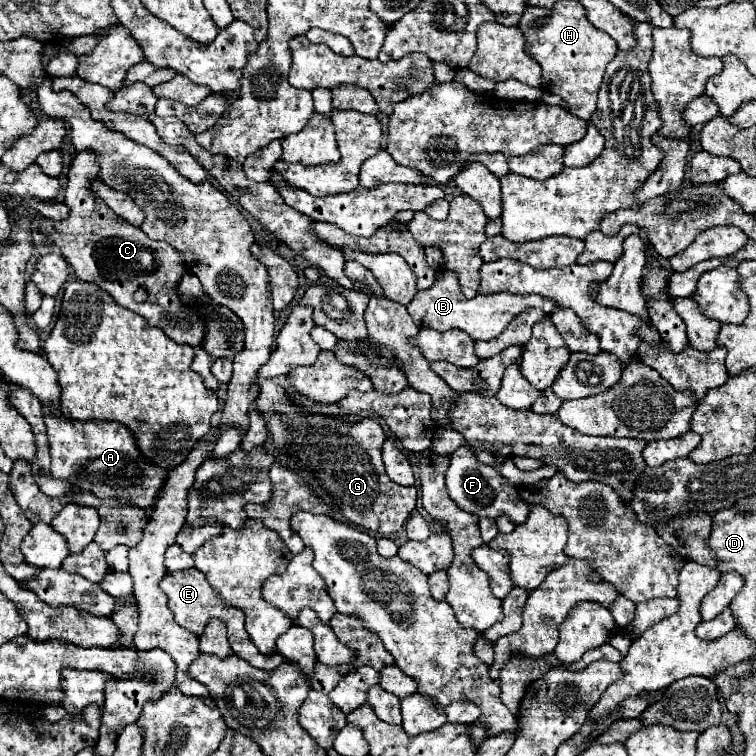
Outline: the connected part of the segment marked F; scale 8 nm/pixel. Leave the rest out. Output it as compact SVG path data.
M460 446L450 456L450 468L446 472L446 488L452 500L466 512L476 514L476 516L486 516L486 518L498 518L500 514L506 514L514 520L514 524L522 524L528 516L528 504L520 498L518 488L508 484L492 466L480 464L476 454L472 452L470 446Z

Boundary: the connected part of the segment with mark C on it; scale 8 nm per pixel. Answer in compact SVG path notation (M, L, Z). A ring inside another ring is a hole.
M92 150L74 152L64 194L64 202L70 206L70 216L62 222L51 223L51 220L44 219L38 228L50 232L52 242L74 268L78 280L100 286L120 306L144 316L150 326L158 326L174 342L198 346L204 338L204 322L196 314L186 312L176 294L176 284L186 272L184 258L180 258L180 254L176 254L176 250L172 250L172 246L166 242L150 240L140 228L116 218L104 206L104 202L92 194L92 182L100 180L98 174L100 170L96 166L96 154L92 154ZM140 288L144 288L148 294L144 302L134 300L134 294Z

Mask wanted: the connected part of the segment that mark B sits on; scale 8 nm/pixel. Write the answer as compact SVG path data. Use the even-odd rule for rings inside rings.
M442 270L436 276L434 284L428 290L420 290L406 308L418 328L434 328L440 332L460 328L476 340L490 340L490 338L496 338L508 326L508 322L524 310L524 306L540 308L546 314L552 314L556 310L554 302L548 302L546 298L536 296L536 294L516 296L516 294L508 294L508 292L496 292L496 294L478 294L476 298L468 300L468 298L464 298L464 294L460 290L456 272Z

